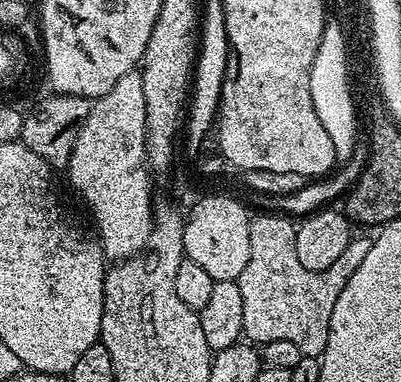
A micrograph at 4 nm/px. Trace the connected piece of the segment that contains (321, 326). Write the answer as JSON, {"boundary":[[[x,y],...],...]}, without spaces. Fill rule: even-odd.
{"boundary":[[[278,212],[261,213],[251,217],[248,264],[244,264],[244,272],[236,279],[244,303],[243,335],[254,344],[292,340],[292,344],[300,348],[303,358],[321,359],[328,344],[332,308],[336,308],[344,284],[352,280],[352,272],[356,272],[364,256],[368,256],[371,239],[351,237],[348,248],[340,252],[331,266],[309,270],[300,264],[300,256],[296,256],[295,223]]]}

